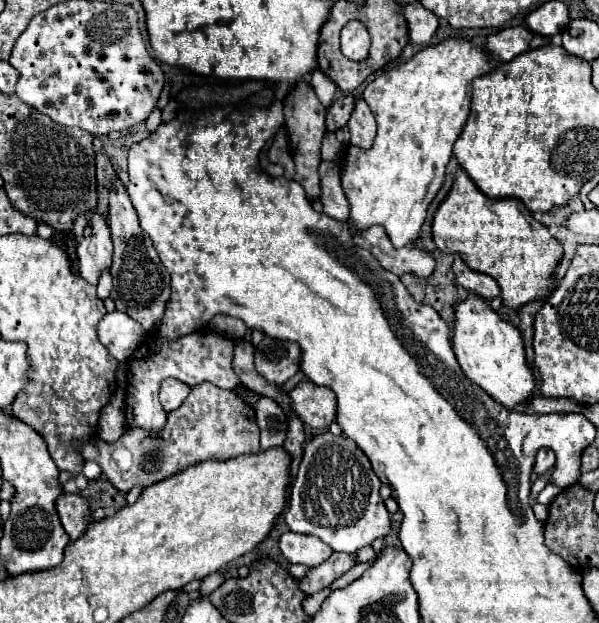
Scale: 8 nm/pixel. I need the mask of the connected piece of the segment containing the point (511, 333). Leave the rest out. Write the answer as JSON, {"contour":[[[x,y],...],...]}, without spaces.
{"contour":[[[468,292],[466,300],[460,300],[454,306],[454,338],[452,348],[458,358],[458,364],[462,372],[476,384],[484,388],[484,392],[492,394],[496,402],[508,406],[510,410],[516,404],[524,404],[530,394],[534,392],[534,376],[530,368],[526,366],[524,356],[524,344],[522,334],[512,324],[504,322],[498,312],[490,308],[490,304],[476,296],[474,292]]]}

